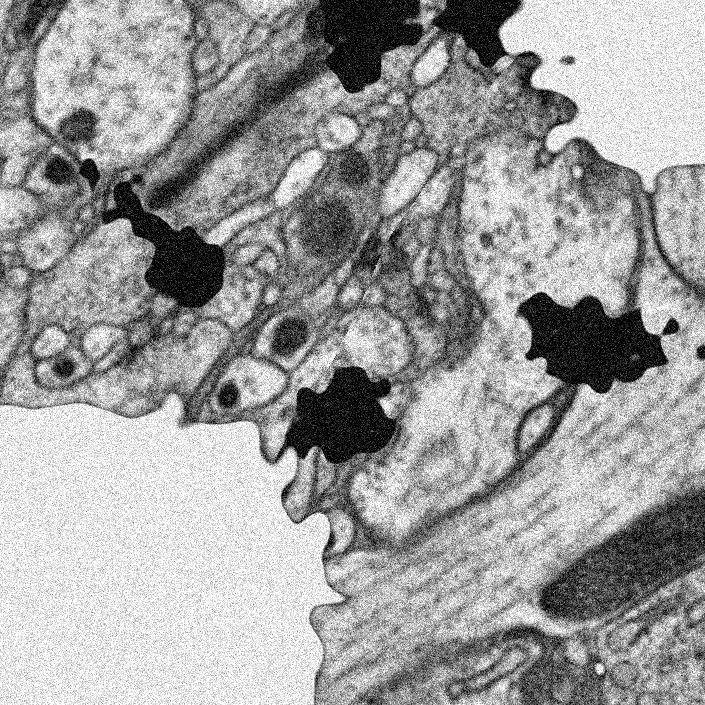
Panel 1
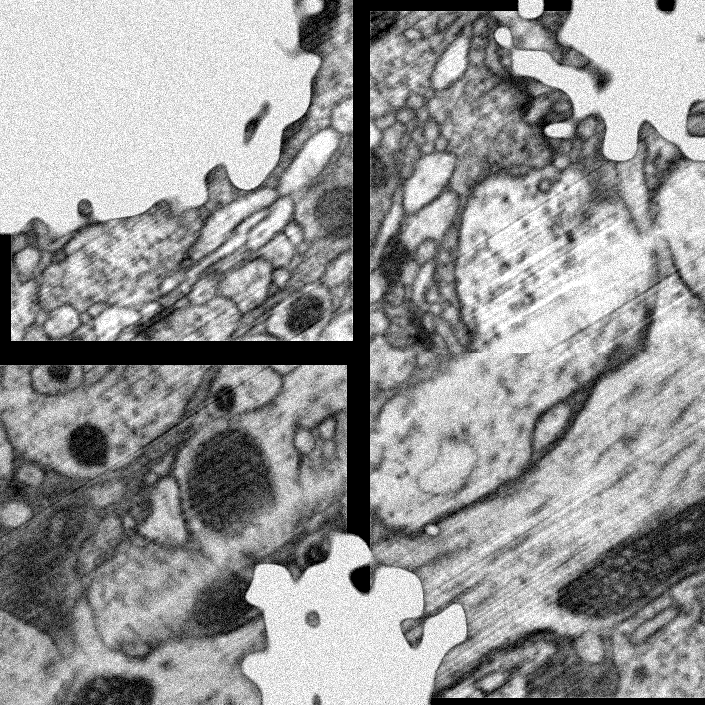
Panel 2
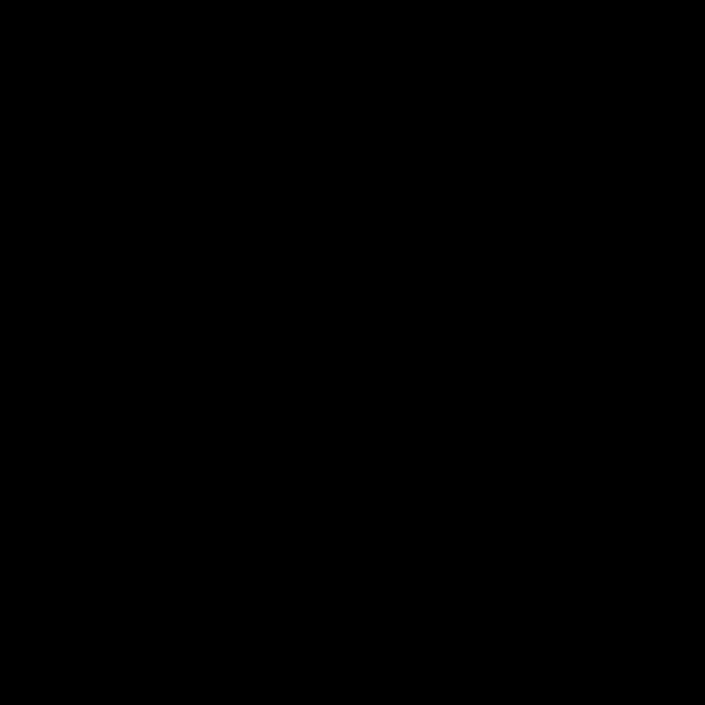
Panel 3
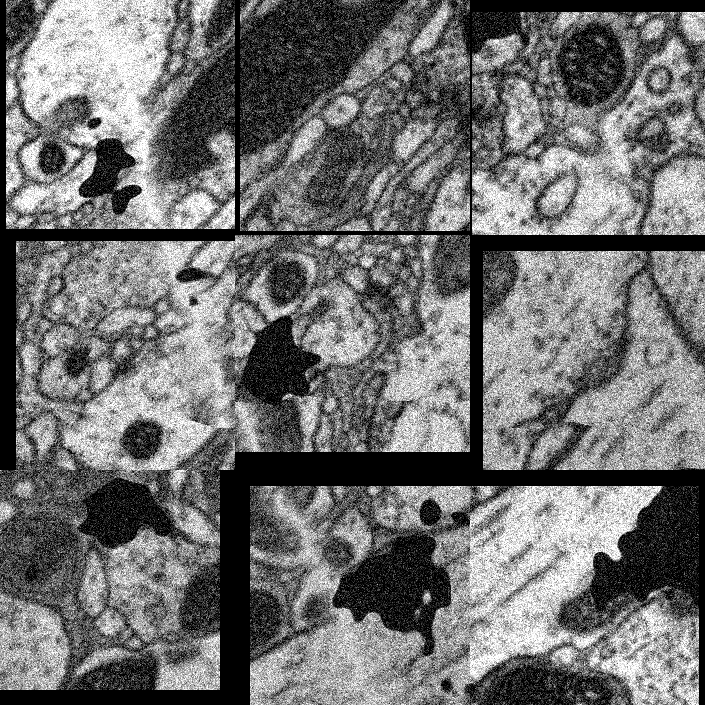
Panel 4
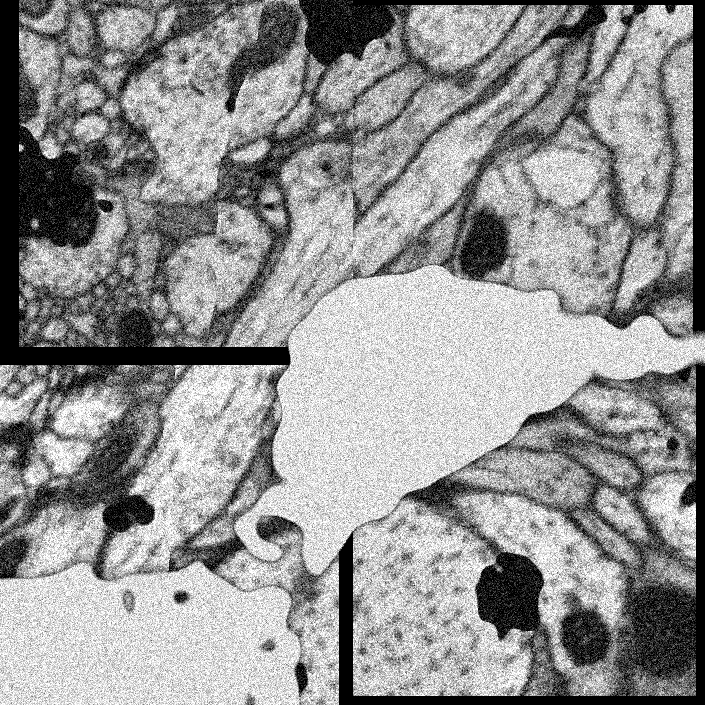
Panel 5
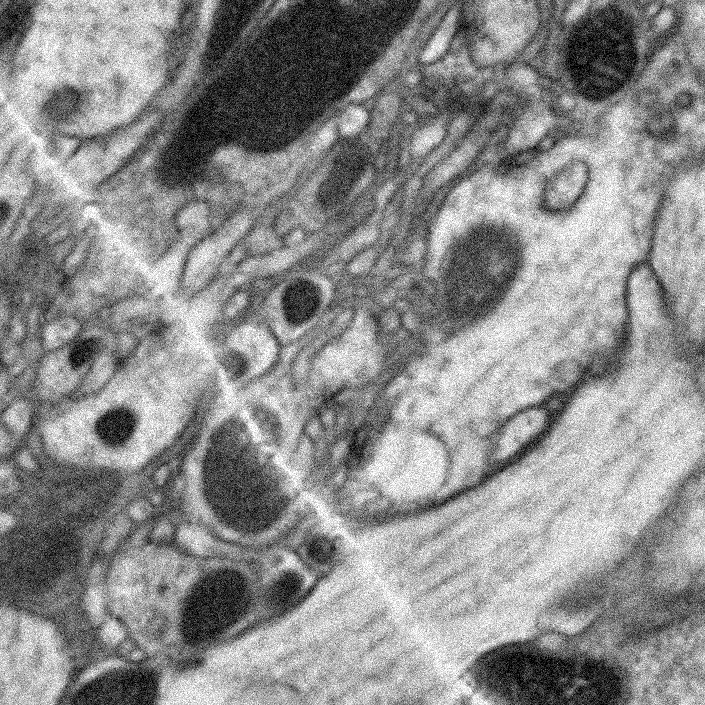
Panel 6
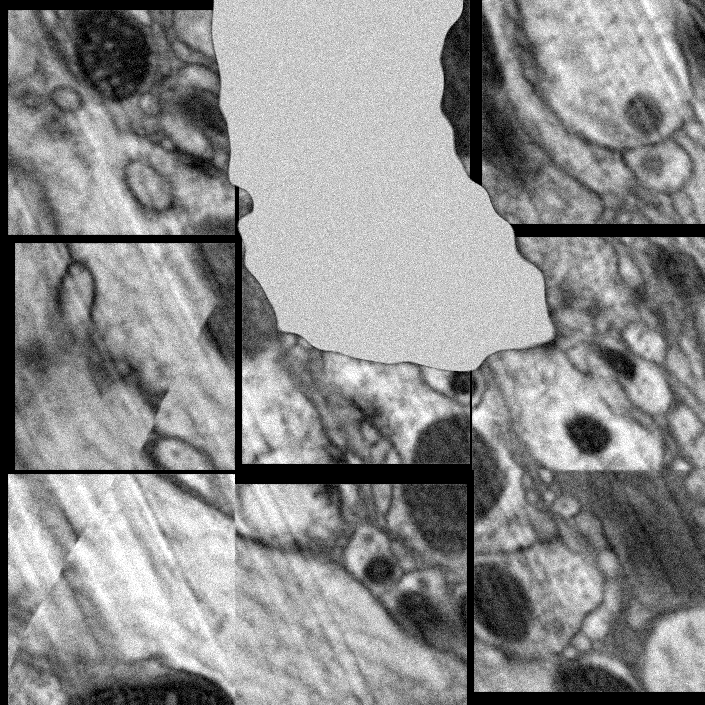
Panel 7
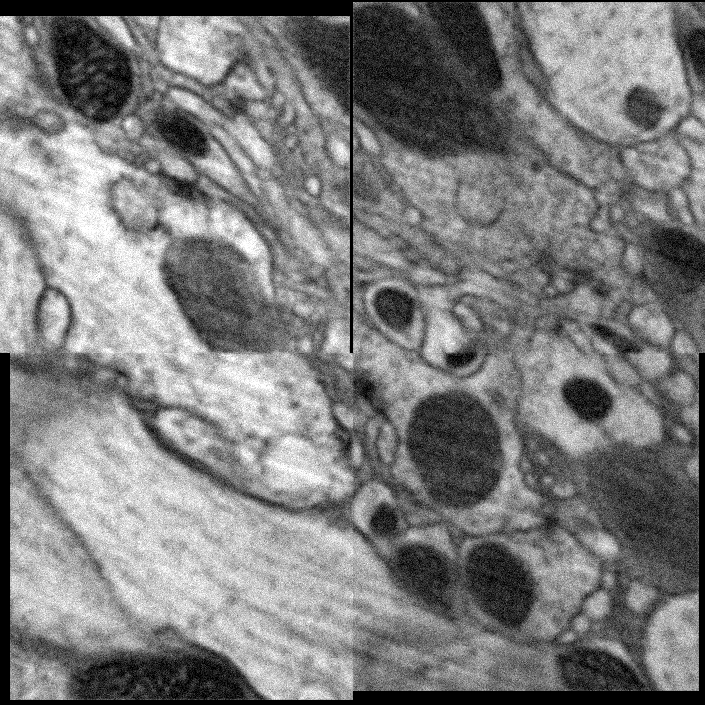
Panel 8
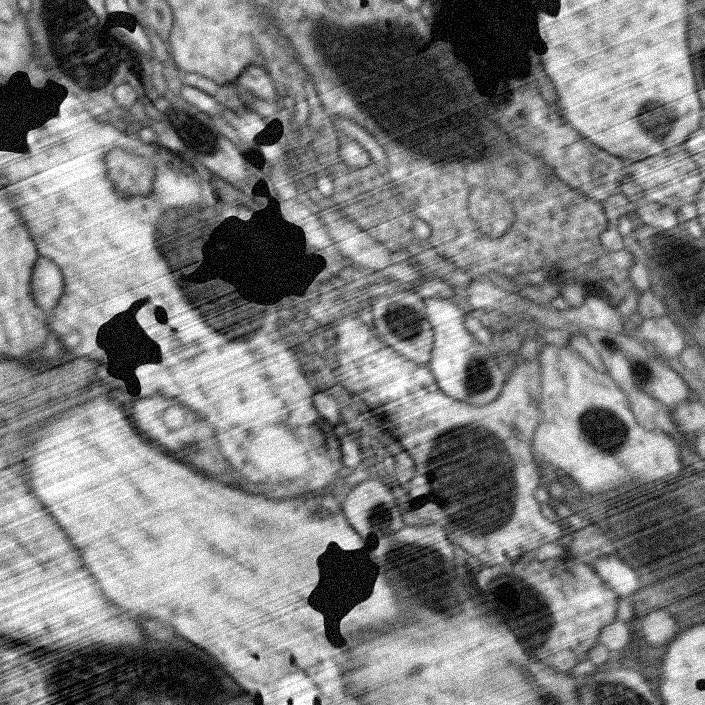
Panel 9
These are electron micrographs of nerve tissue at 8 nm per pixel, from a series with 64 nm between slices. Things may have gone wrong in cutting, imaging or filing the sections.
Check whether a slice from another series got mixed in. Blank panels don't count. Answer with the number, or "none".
5

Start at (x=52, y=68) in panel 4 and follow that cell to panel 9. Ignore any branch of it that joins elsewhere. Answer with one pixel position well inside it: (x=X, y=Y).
(x=610, y=23)

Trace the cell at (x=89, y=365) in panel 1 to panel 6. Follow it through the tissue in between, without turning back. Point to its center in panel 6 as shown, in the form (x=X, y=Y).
(x=59, y=372)

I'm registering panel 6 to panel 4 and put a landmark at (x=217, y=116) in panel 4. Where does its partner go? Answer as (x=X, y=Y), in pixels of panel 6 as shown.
(x=224, y=127)

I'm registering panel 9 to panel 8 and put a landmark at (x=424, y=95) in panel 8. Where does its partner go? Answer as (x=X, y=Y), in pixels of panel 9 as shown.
(x=434, y=109)

